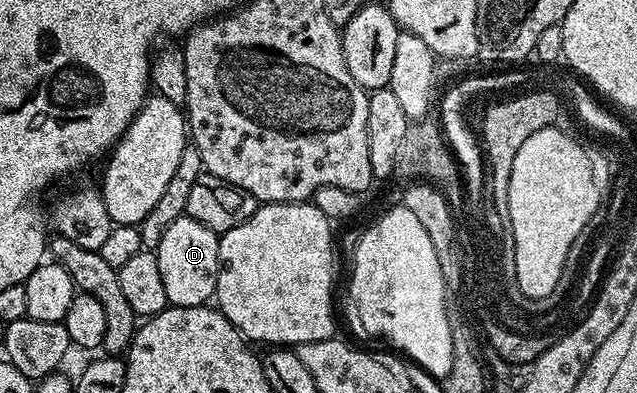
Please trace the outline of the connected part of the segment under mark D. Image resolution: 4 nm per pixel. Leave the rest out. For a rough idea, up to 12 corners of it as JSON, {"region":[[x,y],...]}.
{"region":[[184,213],[155,256],[170,306],[214,300],[219,236]]}

